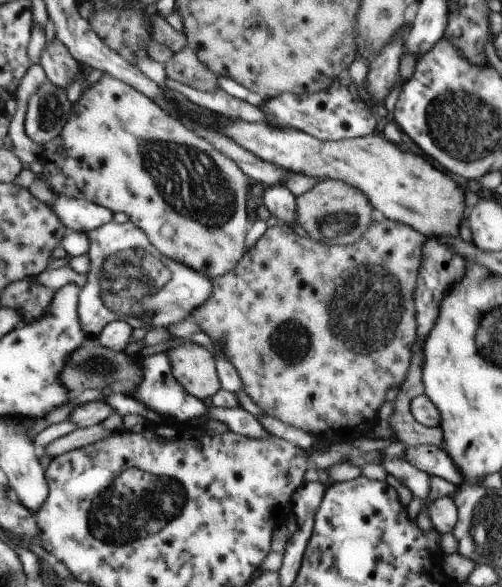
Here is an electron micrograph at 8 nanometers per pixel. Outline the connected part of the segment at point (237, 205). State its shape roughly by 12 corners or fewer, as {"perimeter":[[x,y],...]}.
{"perimeter":[[104,73],[73,105],[56,195],[122,211],[217,278],[250,178]]}

